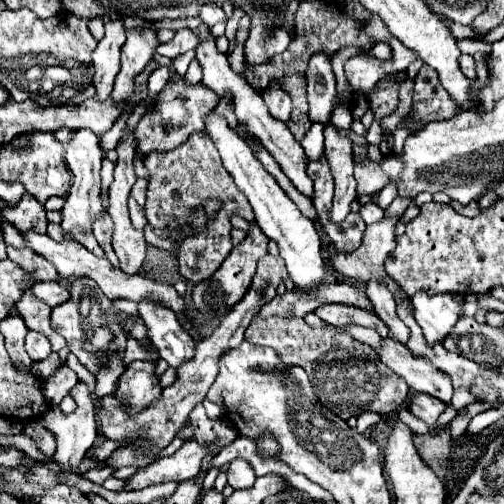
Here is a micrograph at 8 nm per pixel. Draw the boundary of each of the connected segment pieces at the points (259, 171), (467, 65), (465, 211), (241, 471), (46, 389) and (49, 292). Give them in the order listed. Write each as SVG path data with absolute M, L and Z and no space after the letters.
M209 111L205 117L205 133L211 137L215 143L223 167L229 171L233 177L235 185L243 191L243 195L249 199L253 213L255 213L255 223L261 227L261 231L279 245L281 257L287 265L289 277L295 283L295 289L313 289L315 285L323 283L325 267L321 259L321 239L317 235L315 223L307 219L299 207L285 195L285 191L277 185L277 181L267 173L267 169L261 165L261 161L255 157L253 149L247 145L245 139L241 139L229 125L227 119L215 111Z
M461 55L459 57L459 65L461 65L461 69L463 69L463 75L467 77L467 79L477 79L477 73L475 73L475 61L473 61L473 57L471 55Z
M451 201L451 207L453 207L457 213L465 215L465 217L475 217L475 215L481 211L479 205L477 205L477 201L471 201L471 205L459 205L457 201Z
M235 459L231 461L229 465L229 485L233 489L247 489L247 487L253 487L257 475L251 467L249 461L245 459Z
M66 365L59 367L43 384L42 393L49 403L59 405L77 381L77 375L70 368Z
M59 279L35 285L33 293L35 293L35 295L41 299L41 301L45 301L47 305L51 305L51 307L61 305L61 303L65 303L65 301L69 299L69 291L67 291L65 287L61 287Z

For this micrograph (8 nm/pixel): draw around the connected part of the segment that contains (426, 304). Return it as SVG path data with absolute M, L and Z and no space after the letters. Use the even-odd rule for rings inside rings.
M419 291L411 297L411 303L415 321L419 323L427 343L431 345L447 337L461 315L461 305L457 305L449 293L427 295L425 291Z

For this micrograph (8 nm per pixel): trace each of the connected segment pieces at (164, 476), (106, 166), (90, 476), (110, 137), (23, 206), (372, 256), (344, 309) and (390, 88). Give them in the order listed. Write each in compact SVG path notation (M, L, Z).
M187 441L171 457L161 457L155 465L139 469L133 477L125 481L123 491L139 491L149 485L159 485L165 481L185 481L193 479L199 473L199 461L207 455L207 447L201 447L197 441Z
M104 159L102 161L102 168L101 168L101 178L102 178L101 187L104 194L103 204L106 209L109 206L108 188L113 181L113 170L114 170L114 164L108 159Z
M103 467L103 469L89 469L87 473L83 473L83 477L85 477L87 481L93 481L93 483L103 483L107 477L111 477L111 475L113 475L113 471L115 471L115 469L111 469L111 467Z
M125 115L123 119L119 119L119 121L113 125L113 129L111 129L111 131L107 131L107 133L101 137L99 147L101 147L101 151L103 151L103 157L105 157L105 153L107 153L107 151L111 151L111 149L115 149L115 147L117 147L119 139L121 139L121 129L125 127L127 117L129 117L129 115Z
M29 193L23 195L21 203L15 209L5 209L3 215L19 229L35 229L37 233L45 233L47 231L47 217L45 217L45 207L41 205L35 197L31 197Z
M385 215L379 223L367 225L361 247L353 253L335 253L333 267L341 271L343 275L355 281L361 281L361 283L367 281L367 277L383 275L383 281L391 285L391 293L395 293L395 289L401 289L399 285L395 285L395 281L389 281L383 269L383 261L387 253L391 253L391 249L395 247L393 233L395 233L395 225L399 219L401 215L393 215L393 217Z
M321 305L313 313L333 327L343 327L351 323L359 325L359 317L361 317L359 309L347 307L347 305Z
M393 77L381 79L377 83L377 91L369 97L369 105L377 121L381 121L383 117L391 115L397 109L397 103L399 103L397 95L399 95L399 83L395 83Z

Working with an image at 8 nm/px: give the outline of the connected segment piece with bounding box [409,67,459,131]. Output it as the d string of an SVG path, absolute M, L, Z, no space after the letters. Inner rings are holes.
M421 69L415 79L415 93L413 93L413 121L409 123L411 131L417 131L419 127L415 121L421 121L423 125L429 121L441 121L447 117L455 117L459 111L455 101L447 95L447 91L441 87L437 73L431 73L431 69Z

